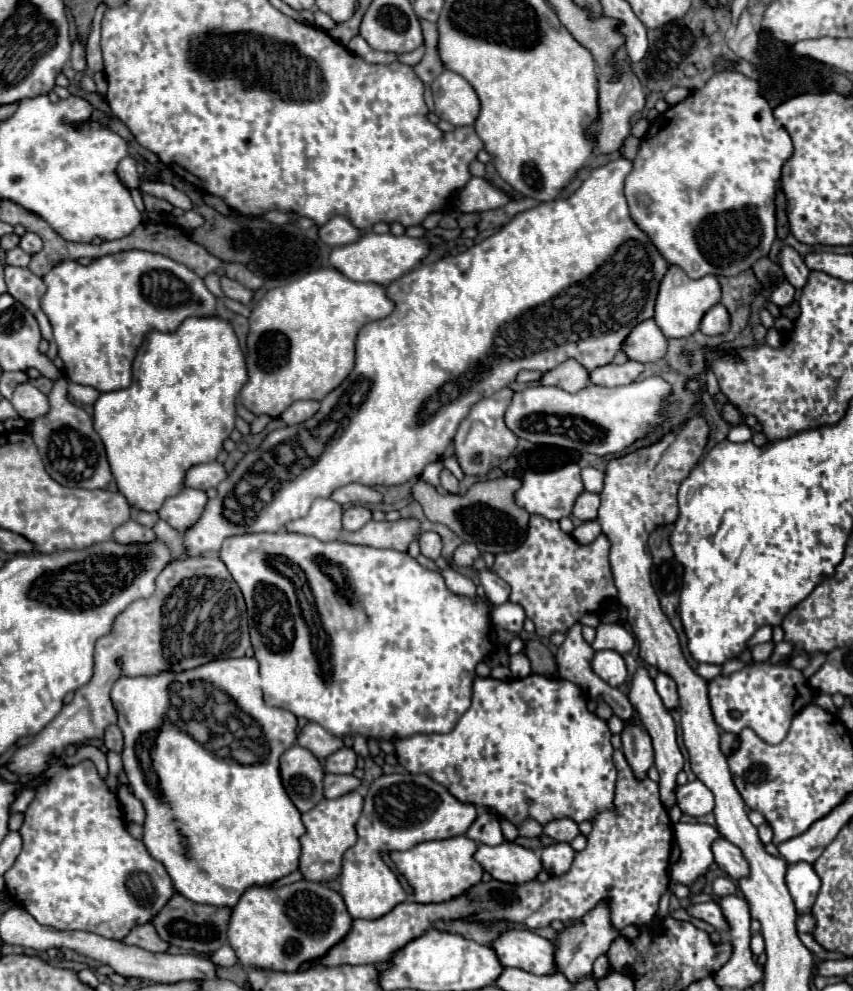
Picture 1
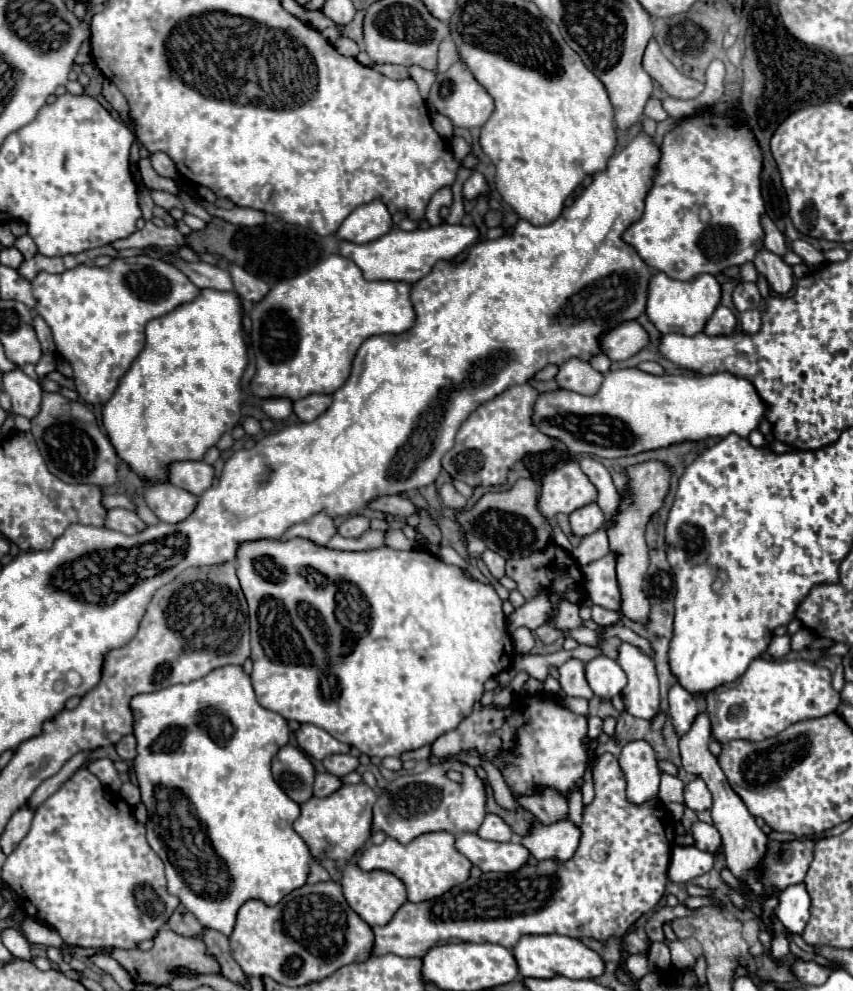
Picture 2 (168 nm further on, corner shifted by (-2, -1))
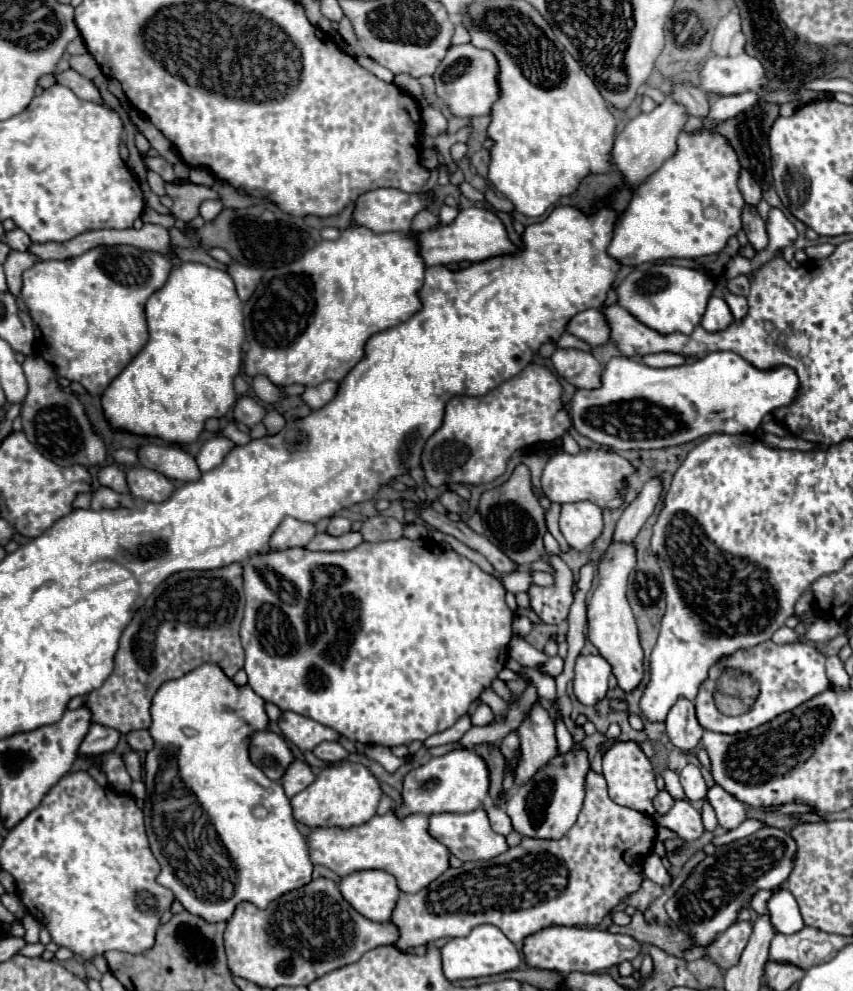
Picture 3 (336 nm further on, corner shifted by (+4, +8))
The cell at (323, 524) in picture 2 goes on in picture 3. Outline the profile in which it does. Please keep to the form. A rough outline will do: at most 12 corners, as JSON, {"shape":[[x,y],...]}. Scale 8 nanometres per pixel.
{"shape":[[285,518],[271,536],[269,552],[305,548],[313,524]]}

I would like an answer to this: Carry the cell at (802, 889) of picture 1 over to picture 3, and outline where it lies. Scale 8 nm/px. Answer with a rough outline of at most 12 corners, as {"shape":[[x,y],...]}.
{"shape":[[787,888],[771,896],[775,932],[795,934],[805,928],[799,906]]}

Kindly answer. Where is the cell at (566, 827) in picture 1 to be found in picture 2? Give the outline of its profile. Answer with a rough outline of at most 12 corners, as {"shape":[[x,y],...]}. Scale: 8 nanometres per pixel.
{"shape":[[545,789],[517,803],[543,825],[567,819],[567,799]]}

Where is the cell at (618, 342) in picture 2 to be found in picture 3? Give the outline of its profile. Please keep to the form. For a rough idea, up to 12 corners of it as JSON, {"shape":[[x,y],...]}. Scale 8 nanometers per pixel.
{"shape":[[599,310],[575,314],[565,332],[603,346],[607,324]]}

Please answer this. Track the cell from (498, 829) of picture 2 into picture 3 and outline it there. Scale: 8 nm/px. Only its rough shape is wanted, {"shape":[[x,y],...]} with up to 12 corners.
{"shape":[[503,806],[485,808],[493,832],[513,832],[511,818]]}

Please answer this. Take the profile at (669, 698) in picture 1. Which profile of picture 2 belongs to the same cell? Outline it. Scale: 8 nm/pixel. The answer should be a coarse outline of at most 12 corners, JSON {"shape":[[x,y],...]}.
{"shape":[[681,685],[669,689],[669,715],[679,735],[689,731],[699,707]]}

